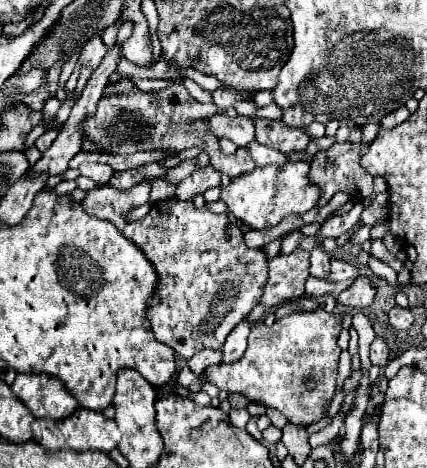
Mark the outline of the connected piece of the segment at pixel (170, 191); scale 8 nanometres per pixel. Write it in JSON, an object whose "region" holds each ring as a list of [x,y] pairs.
{"region":[[[149,177],[149,179],[143,179],[143,181],[151,185],[151,197],[149,197],[149,203],[157,203],[157,201],[173,199],[173,197],[175,197],[177,183],[171,183],[171,181],[167,181],[165,177]]]}

